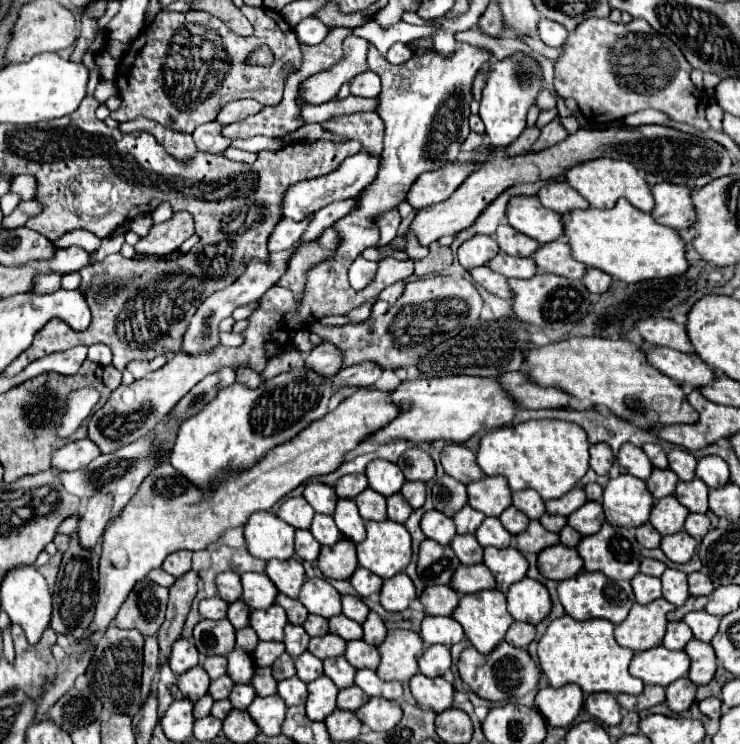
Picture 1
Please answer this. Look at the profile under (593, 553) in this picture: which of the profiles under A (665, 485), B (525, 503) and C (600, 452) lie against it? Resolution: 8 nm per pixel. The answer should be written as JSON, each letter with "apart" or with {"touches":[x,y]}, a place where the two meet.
{"A":"apart","B":"apart","C":"apart"}

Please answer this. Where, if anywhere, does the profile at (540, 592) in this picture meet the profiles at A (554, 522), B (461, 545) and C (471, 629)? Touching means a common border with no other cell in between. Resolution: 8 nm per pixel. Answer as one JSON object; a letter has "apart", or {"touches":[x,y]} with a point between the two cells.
{"A":"apart","B":"apart","C":{"touches":[507,609]}}

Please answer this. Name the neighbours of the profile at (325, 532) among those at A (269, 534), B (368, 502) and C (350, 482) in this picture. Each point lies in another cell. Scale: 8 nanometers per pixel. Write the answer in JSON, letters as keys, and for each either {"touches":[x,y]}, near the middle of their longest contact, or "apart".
{"A":"apart","B":"apart","C":"apart"}

